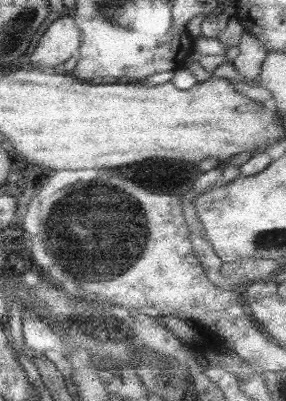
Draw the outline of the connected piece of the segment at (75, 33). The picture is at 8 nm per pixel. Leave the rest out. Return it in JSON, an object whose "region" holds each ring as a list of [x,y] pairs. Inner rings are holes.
{"region":[[[63,16],[47,23],[48,28],[39,38],[38,44],[31,52],[29,62],[33,66],[51,68],[62,64],[73,56],[80,43],[80,32],[74,23],[74,17]]]}

